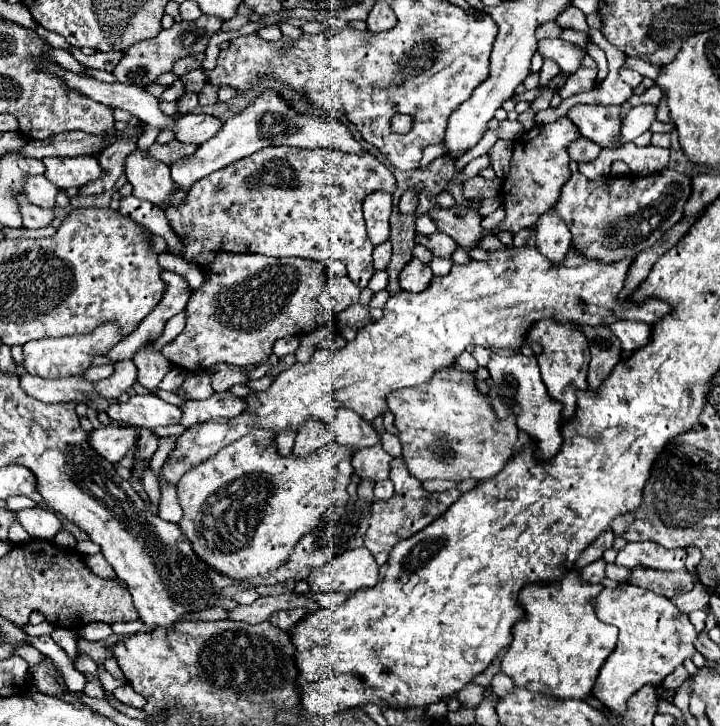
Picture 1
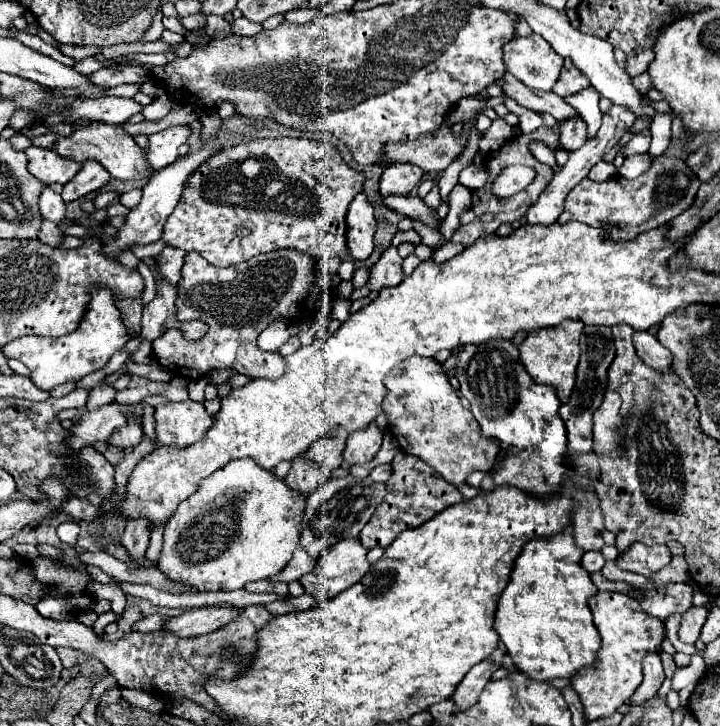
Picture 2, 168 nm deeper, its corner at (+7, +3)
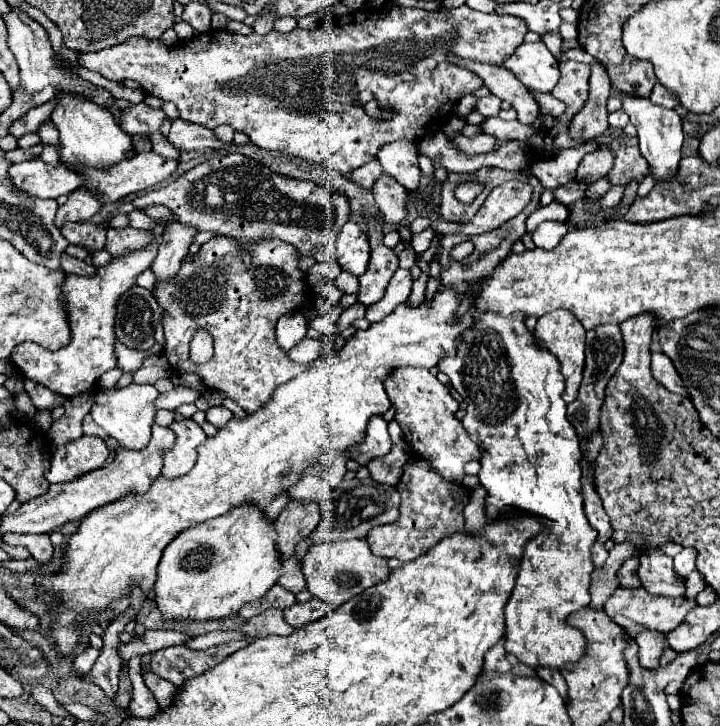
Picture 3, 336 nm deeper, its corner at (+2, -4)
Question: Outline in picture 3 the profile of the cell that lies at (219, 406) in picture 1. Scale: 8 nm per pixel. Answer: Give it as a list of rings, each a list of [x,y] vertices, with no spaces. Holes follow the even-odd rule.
[[[182,419],[182,421],[172,421],[170,429],[176,433],[174,447],[164,451],[164,467],[162,475],[164,477],[178,477],[190,471],[196,463],[196,447],[206,439],[206,433],[194,419]]]

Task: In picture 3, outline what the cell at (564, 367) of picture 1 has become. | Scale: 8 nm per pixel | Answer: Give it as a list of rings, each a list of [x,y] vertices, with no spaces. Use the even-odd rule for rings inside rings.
[[[558,309],[558,311],[550,311],[548,315],[542,315],[538,319],[536,329],[534,329],[534,337],[536,337],[536,341],[544,343],[544,347],[552,355],[558,357],[560,371],[562,371],[564,381],[566,381],[566,391],[564,391],[562,399],[566,403],[572,403],[578,397],[578,387],[580,387],[580,381],[582,381],[582,369],[584,369],[585,364],[586,329],[576,319],[576,315],[572,315],[570,311]]]

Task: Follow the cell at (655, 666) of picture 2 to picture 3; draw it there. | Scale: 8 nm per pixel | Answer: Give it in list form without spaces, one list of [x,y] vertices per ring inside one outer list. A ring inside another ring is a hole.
[[[644,631],[640,635],[636,635],[636,643],[640,647],[638,651],[638,657],[640,657],[640,665],[644,669],[658,669],[660,667],[660,655],[662,655],[662,649],[666,647],[666,639],[664,635],[656,633],[656,631]]]

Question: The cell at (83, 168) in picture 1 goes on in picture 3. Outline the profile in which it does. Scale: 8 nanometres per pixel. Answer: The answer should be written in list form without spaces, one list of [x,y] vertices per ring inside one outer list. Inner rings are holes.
[[[42,159],[16,163],[10,167],[14,185],[40,199],[56,199],[84,185],[84,175],[78,175],[70,167],[48,165]]]

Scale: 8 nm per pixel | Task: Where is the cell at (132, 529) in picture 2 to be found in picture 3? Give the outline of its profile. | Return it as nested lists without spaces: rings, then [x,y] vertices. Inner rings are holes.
[[[134,587],[130,591],[130,607],[120,613],[118,617],[114,617],[106,629],[104,629],[104,647],[102,647],[102,653],[100,657],[96,659],[92,671],[88,673],[88,679],[94,681],[110,699],[116,699],[116,693],[118,693],[118,671],[122,667],[122,657],[120,657],[120,651],[118,651],[118,645],[120,645],[120,633],[126,629],[126,625],[130,621],[136,621],[136,615],[138,611],[142,609],[146,597],[144,593]]]

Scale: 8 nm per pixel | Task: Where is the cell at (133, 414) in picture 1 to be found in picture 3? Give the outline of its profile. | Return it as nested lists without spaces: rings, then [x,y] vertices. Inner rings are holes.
[[[82,435],[80,439],[60,445],[52,453],[52,465],[46,471],[46,479],[50,483],[64,483],[68,479],[76,479],[84,471],[92,471],[102,467],[110,457],[110,449],[104,439]]]

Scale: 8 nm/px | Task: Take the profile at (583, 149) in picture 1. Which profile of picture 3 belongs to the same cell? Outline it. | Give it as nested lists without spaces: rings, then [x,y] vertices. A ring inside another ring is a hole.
[[[592,65],[590,75],[590,95],[584,103],[582,111],[574,115],[572,123],[568,123],[568,135],[576,143],[592,141],[600,135],[604,135],[604,115],[606,101],[610,97],[610,79],[602,65]]]

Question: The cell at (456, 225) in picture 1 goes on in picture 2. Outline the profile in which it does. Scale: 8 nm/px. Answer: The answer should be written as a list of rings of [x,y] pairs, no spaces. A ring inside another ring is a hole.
[[[385,196],[383,206],[397,212],[397,214],[401,214],[401,216],[421,220],[423,224],[427,224],[431,228],[441,226],[439,220],[437,220],[437,214],[433,210],[429,210],[427,204],[417,196]]]

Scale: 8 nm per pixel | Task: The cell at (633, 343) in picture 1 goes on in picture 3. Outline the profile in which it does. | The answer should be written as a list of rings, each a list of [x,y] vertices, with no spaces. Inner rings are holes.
[[[652,353],[652,365],[650,367],[652,367],[652,377],[656,377],[656,381],[662,383],[668,391],[680,393],[680,395],[688,395],[684,391],[682,379],[676,373],[674,363],[672,363],[672,359],[668,355],[664,355],[664,353]]]

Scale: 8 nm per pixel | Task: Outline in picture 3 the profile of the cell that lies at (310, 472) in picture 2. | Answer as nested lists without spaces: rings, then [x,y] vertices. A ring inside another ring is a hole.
[[[302,499],[288,501],[288,505],[282,509],[278,519],[274,521],[282,559],[288,559],[288,555],[294,553],[294,547],[316,529],[318,519],[320,519],[318,503],[308,503]]]

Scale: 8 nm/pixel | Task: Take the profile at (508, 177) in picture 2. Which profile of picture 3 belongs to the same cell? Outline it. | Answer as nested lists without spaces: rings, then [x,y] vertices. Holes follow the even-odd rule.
[[[510,179],[504,185],[492,189],[492,193],[486,197],[484,205],[480,207],[480,211],[470,223],[453,223],[440,219],[436,223],[436,229],[440,233],[478,235],[496,229],[504,221],[516,217],[530,203],[530,199],[532,199],[532,185],[518,179]]]

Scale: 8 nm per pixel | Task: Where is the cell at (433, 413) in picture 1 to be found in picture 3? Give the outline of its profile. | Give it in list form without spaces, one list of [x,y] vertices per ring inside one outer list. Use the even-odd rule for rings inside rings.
[[[402,367],[384,379],[384,389],[388,399],[396,407],[394,419],[398,421],[404,439],[420,459],[426,459],[438,475],[444,475],[446,481],[462,483],[464,479],[464,465],[470,461],[480,461],[484,449],[474,443],[464,429],[464,425],[454,417],[458,411],[458,403],[450,395],[450,391],[428,371],[418,367]]]

